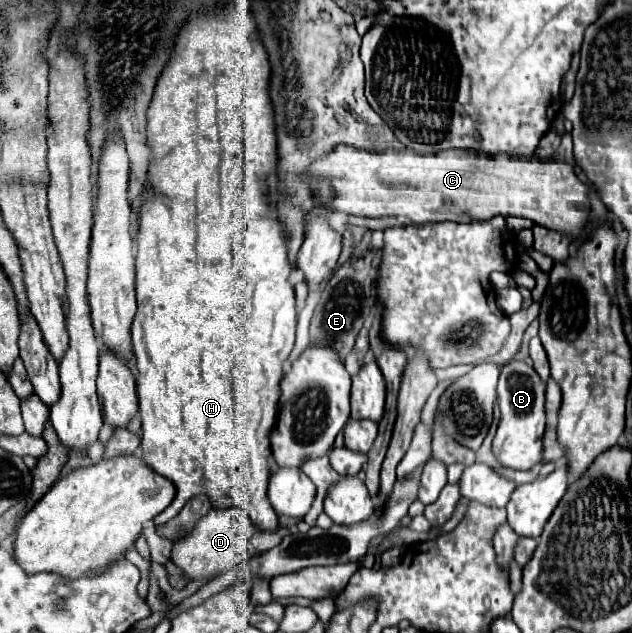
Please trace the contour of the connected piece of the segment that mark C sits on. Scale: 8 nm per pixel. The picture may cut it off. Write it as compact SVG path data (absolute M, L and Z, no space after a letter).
M338 146L328 156L322 156L310 166L312 182L322 176L330 176L334 188L334 200L330 202L334 210L356 214L356 216L396 216L404 222L424 224L424 222L472 222L486 220L502 214L530 218L534 224L544 228L560 230L570 236L578 236L584 228L590 212L588 188L576 178L574 170L566 162L540 160L534 158L514 158L512 154L476 154L476 150L446 150L430 156L416 154L412 150L386 150L386 152L366 152L352 146Z

